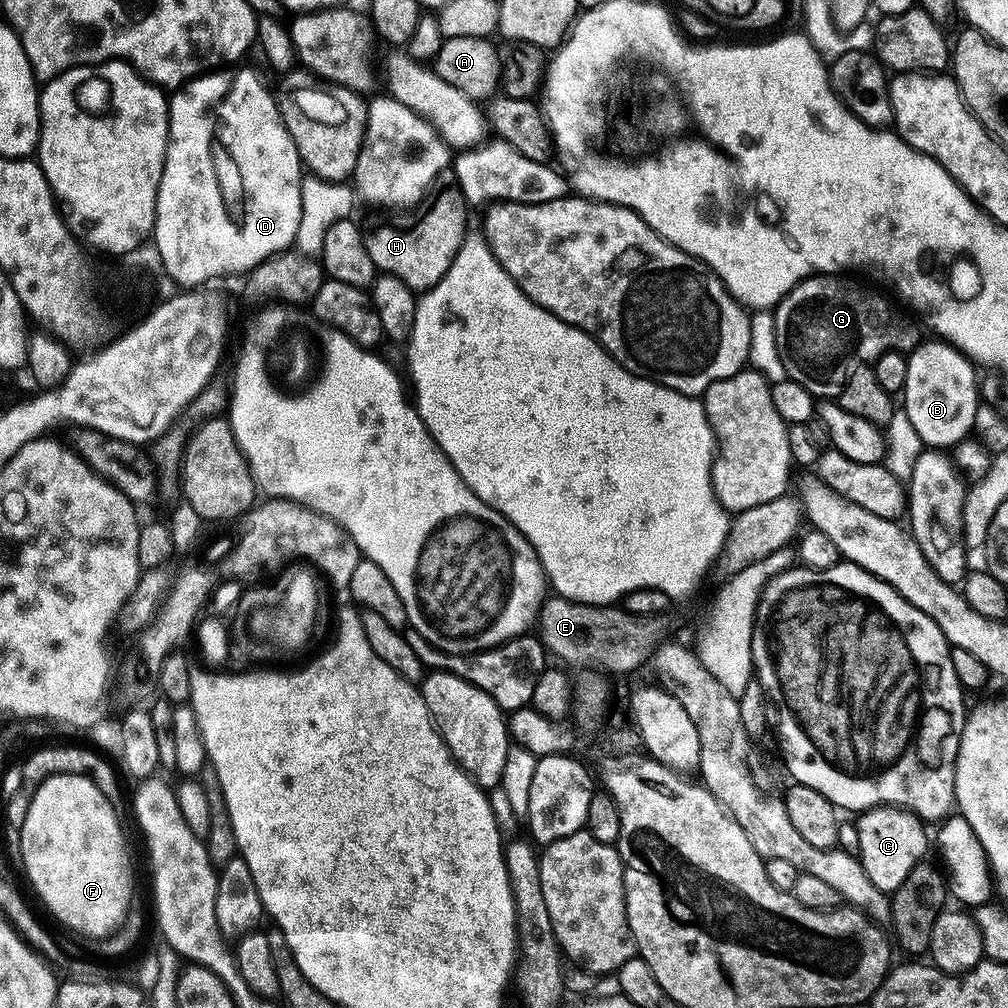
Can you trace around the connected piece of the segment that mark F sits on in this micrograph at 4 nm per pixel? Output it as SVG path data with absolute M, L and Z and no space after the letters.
M91 775L52 776L34 794L22 822L18 847L24 872L40 900L65 924L91 938L111 936L124 923L132 901L132 860L124 845L124 832L116 821L118 810L98 790Z

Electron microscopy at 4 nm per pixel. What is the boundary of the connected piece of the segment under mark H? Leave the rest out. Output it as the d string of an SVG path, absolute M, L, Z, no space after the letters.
M455 187L435 192L409 207L405 216L376 220L369 228L363 229L366 251L377 270L406 282L406 286L420 294L433 288L444 277L446 270L450 270L450 262L454 262L466 235L464 223L468 216L464 213L464 195Z

